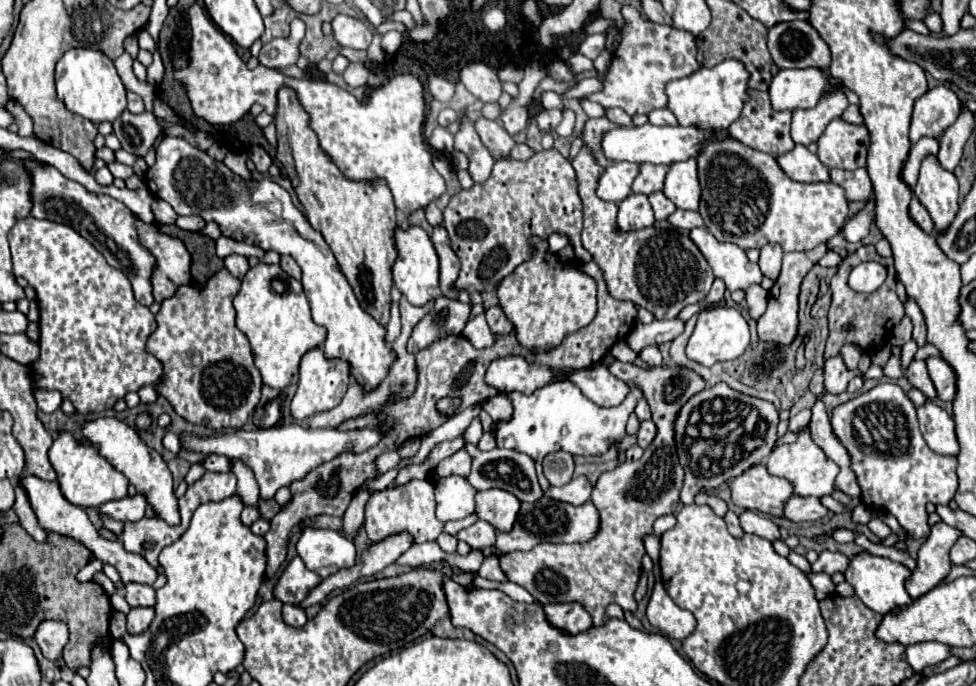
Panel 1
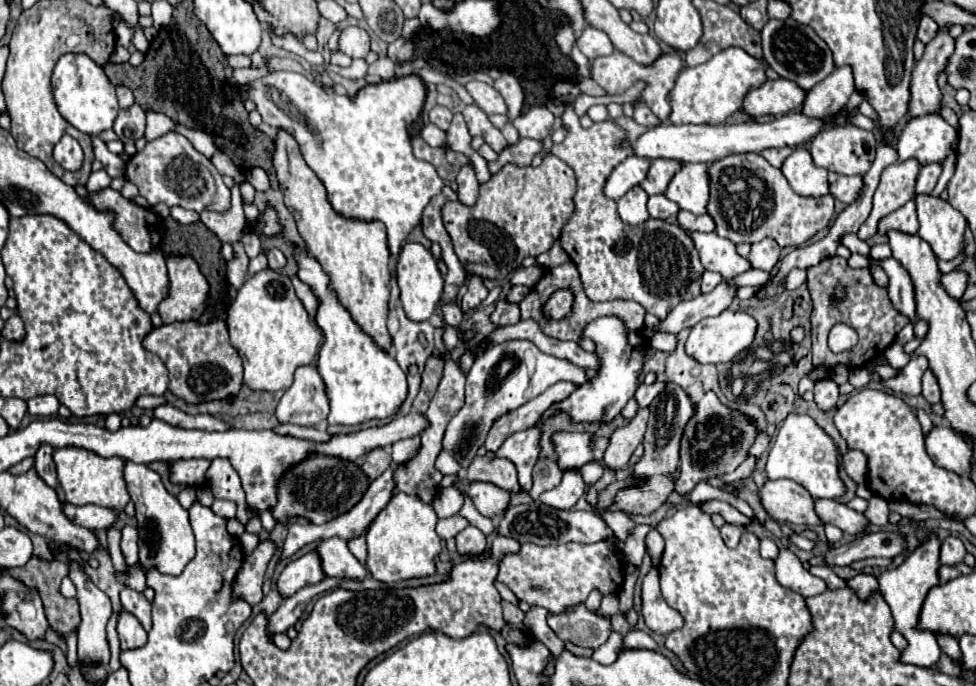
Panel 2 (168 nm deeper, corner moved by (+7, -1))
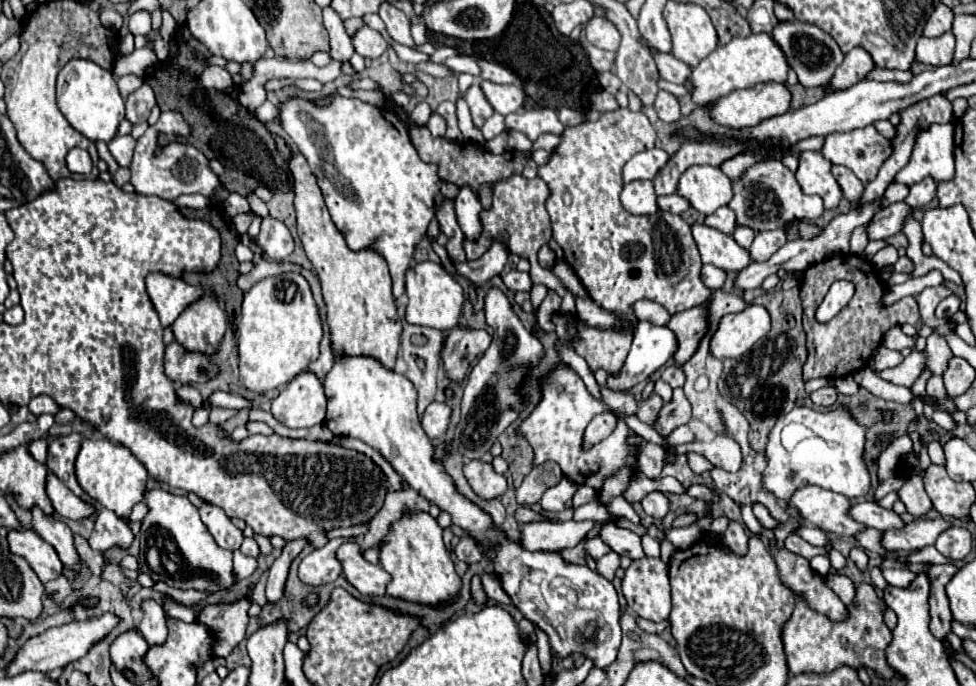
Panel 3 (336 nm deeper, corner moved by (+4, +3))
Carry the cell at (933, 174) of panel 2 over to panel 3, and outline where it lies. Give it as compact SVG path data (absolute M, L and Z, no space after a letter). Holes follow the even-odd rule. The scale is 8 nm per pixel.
M925 177L923 181L911 185L911 191L909 191L909 197L905 199L913 209L919 209L919 207L925 207L933 201L937 193L937 183L931 181L931 177Z

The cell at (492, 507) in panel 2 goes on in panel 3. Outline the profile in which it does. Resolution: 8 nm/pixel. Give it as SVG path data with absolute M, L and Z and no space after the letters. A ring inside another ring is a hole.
M467 461L465 467L463 467L463 473L465 473L471 489L479 497L487 497L487 501L499 499L507 491L505 477L503 475L497 475L489 463Z

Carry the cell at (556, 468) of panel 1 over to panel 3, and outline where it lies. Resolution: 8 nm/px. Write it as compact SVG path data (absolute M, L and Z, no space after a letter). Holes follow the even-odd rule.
M553 461L533 467L533 471L523 479L521 487L517 489L519 505L533 505L533 503L541 501L541 495L549 487L557 485L561 479L563 479L563 473L561 473L559 465L555 465Z

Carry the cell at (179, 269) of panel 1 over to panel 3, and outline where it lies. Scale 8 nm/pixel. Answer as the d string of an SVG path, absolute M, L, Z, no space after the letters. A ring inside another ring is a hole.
M205 291L197 301L187 305L187 309L171 325L175 339L189 351L203 351L213 355L227 329L227 317L211 291Z

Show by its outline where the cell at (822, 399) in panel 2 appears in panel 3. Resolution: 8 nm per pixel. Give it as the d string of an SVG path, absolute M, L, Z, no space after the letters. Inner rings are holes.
M821 387L811 393L811 401L821 407L833 407L837 401L837 389L835 387Z

